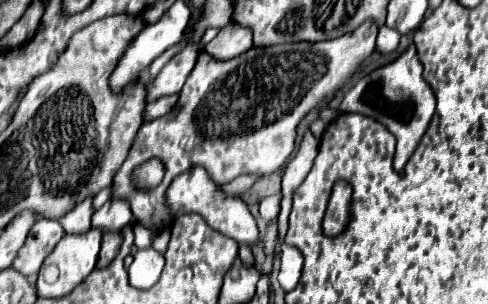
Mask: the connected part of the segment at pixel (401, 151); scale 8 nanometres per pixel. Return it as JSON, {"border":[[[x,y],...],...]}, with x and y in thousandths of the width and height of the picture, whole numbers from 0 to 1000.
{"border":[[[840,151],[820,191],[803,211],[775,224],[770,237],[742,257],[725,289],[717,289],[697,342],[697,368],[730,368],[758,382],[783,401],[807,447],[811,447],[811,507],[807,507],[807,553],[820,566],[844,500],[852,493],[861,454],[869,447],[881,388],[893,355],[893,322],[885,289],[865,257],[865,211],[857,197],[852,158]]]}

